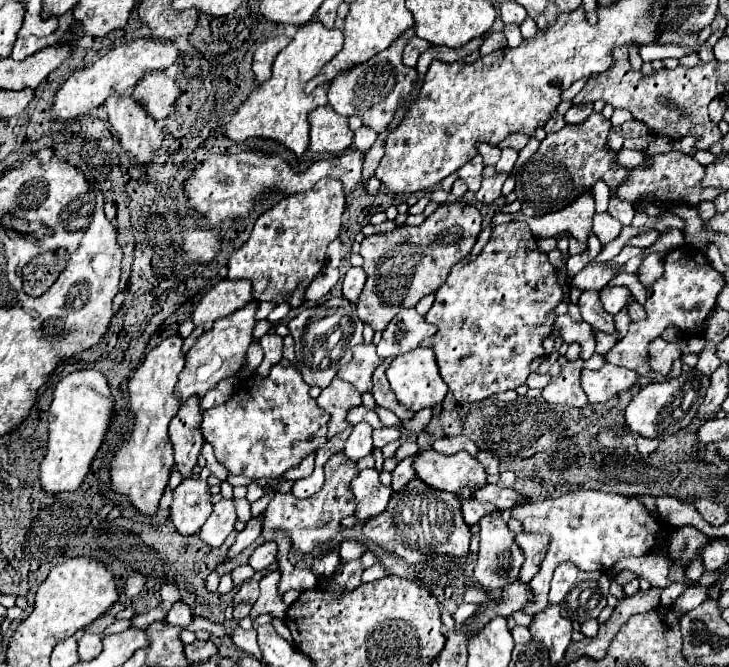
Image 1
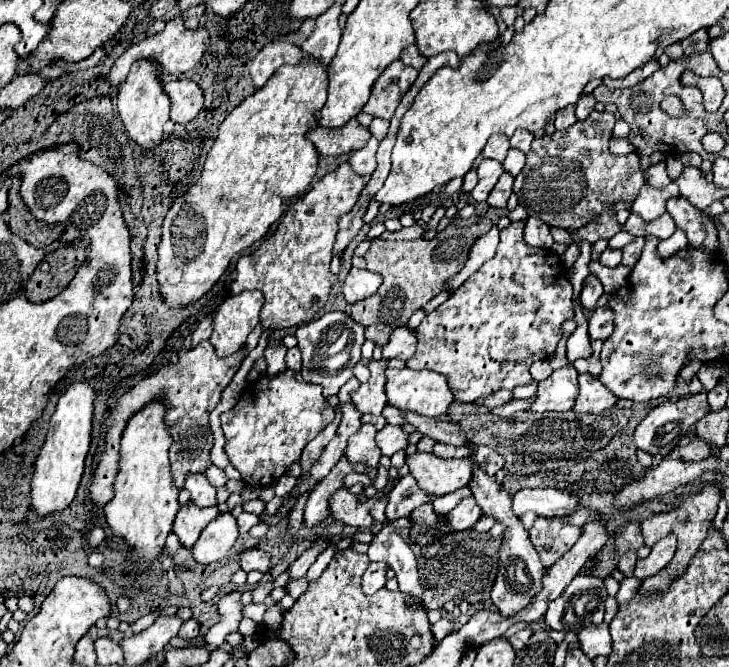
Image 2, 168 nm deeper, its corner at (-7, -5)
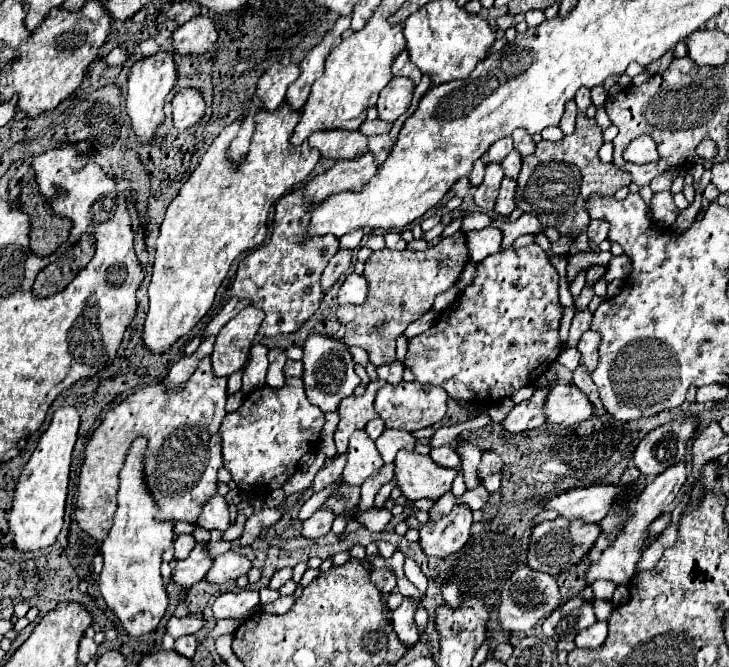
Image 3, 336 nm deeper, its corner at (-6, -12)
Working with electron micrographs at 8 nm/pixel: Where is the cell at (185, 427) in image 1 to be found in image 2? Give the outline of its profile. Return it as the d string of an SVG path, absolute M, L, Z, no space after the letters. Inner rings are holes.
M204 475L188 477L186 489L190 491L192 503L196 507L214 507L214 505L218 505L218 501L216 501L216 487L212 487Z

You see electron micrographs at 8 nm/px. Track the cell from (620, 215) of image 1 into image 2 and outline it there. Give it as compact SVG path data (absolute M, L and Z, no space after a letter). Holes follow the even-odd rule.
M592 111L584 121L576 121L564 131L554 131L552 135L542 135L532 141L526 165L514 179L514 193L530 217L552 227L574 231L590 223L594 213L604 205L634 201L638 197L646 181L640 173L640 165L636 165L636 155L616 157L608 151L614 121L612 113Z

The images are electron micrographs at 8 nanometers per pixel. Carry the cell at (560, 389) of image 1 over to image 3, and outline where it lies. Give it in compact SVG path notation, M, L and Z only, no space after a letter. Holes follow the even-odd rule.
M537 388L535 394L529 400L523 400L521 404L517 404L511 414L503 420L505 430L509 432L525 432L525 430L533 430L545 424L543 420L543 400L547 400L547 392L551 392L549 388Z

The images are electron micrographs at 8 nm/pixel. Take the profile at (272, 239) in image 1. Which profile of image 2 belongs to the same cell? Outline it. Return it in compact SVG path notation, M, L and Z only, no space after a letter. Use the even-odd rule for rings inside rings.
M344 161L288 205L274 235L264 239L254 253L238 259L232 293L242 293L246 289L260 289L264 293L266 303L260 313L262 329L304 325L326 305L330 289L336 283L336 275L330 271L330 261L338 219L354 207L364 185L364 177L354 173L350 163Z

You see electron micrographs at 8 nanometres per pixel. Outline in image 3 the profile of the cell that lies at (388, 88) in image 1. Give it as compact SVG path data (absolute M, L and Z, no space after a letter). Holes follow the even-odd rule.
M395 76L383 90L377 100L377 112L379 120L395 122L411 104L415 84L403 76Z

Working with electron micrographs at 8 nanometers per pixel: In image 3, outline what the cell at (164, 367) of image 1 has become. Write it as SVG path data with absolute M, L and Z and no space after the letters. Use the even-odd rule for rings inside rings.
M135 438L127 450L125 466L119 474L119 508L113 518L113 528L107 540L101 542L105 566L99 576L99 590L107 606L123 622L131 636L141 636L157 628L167 608L167 594L161 580L161 554L173 544L175 522L157 520L157 504L145 484L145 452L147 438Z

